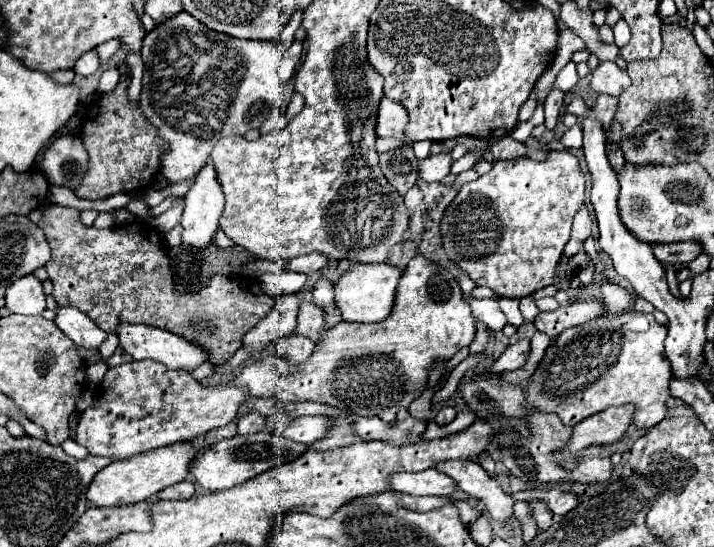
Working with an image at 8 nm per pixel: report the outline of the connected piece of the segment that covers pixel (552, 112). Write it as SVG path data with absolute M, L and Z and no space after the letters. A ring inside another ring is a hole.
M551 88L549 96L545 100L545 126L549 130L553 130L557 124L557 116L561 114L561 108L563 108L563 96L565 96L563 90Z

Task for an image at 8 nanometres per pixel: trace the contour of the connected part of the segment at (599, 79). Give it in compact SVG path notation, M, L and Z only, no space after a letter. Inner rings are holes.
M601 62L591 74L591 90L595 94L619 96L629 88L629 76L615 62Z

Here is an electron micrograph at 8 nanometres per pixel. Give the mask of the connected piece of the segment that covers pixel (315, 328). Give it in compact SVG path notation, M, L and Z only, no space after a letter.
M305 298L301 302L301 308L299 308L295 332L305 334L309 338L315 338L315 342L317 342L317 340L321 340L321 330L325 324L323 318L325 318L325 312L321 310L321 306L313 304L311 298Z

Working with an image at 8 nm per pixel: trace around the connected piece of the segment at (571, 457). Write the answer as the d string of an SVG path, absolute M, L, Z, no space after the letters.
M625 404L617 408L607 408L599 414L593 414L573 426L569 442L553 454L555 462L563 470L575 470L579 466L579 454L591 446L613 446L621 442L629 424L635 416L635 406Z

